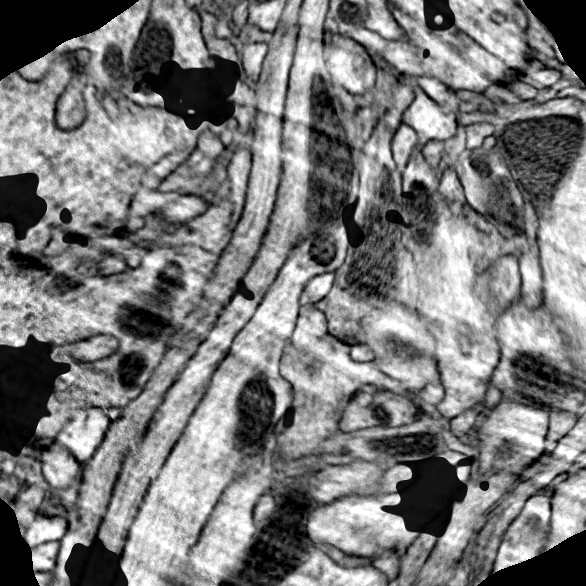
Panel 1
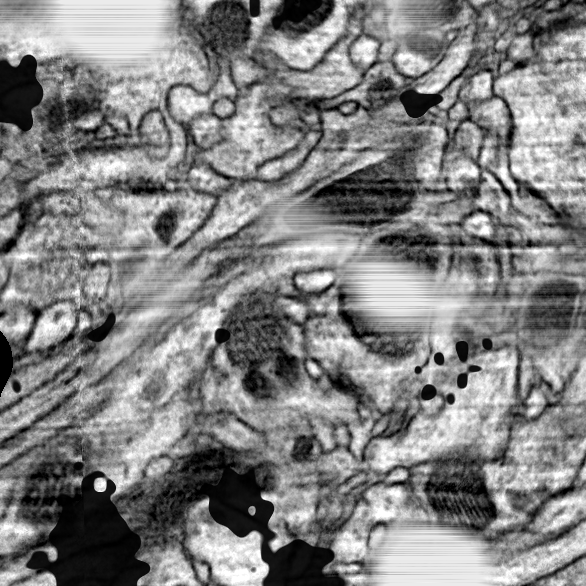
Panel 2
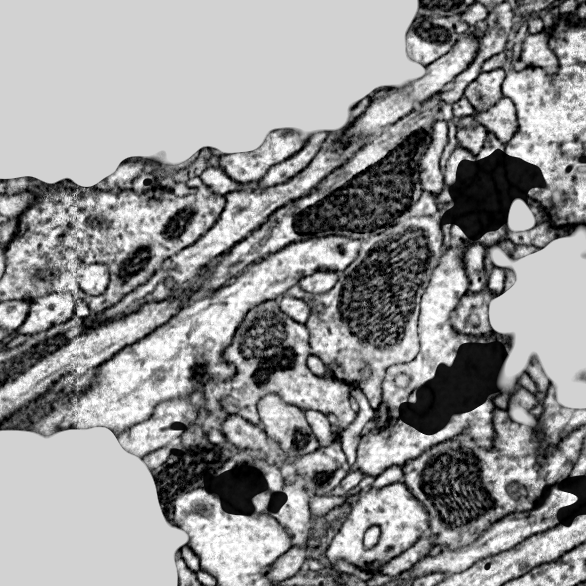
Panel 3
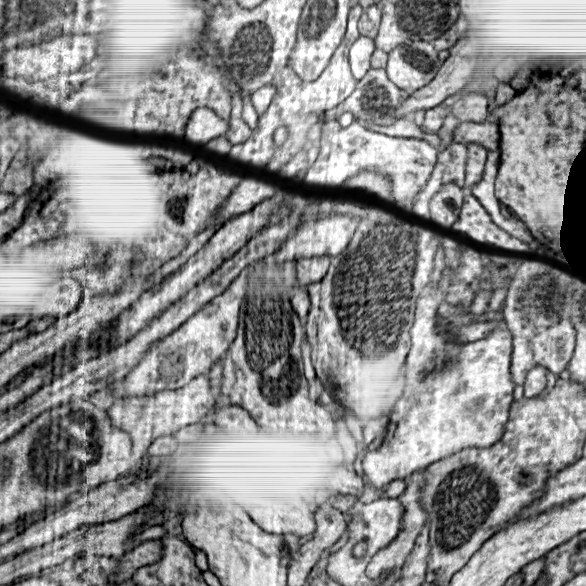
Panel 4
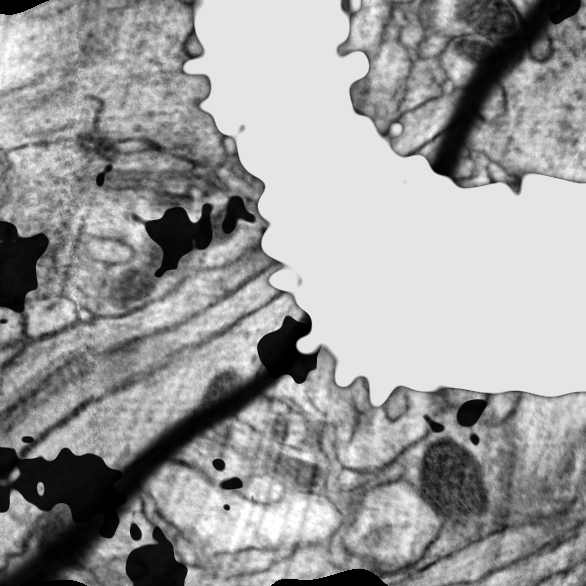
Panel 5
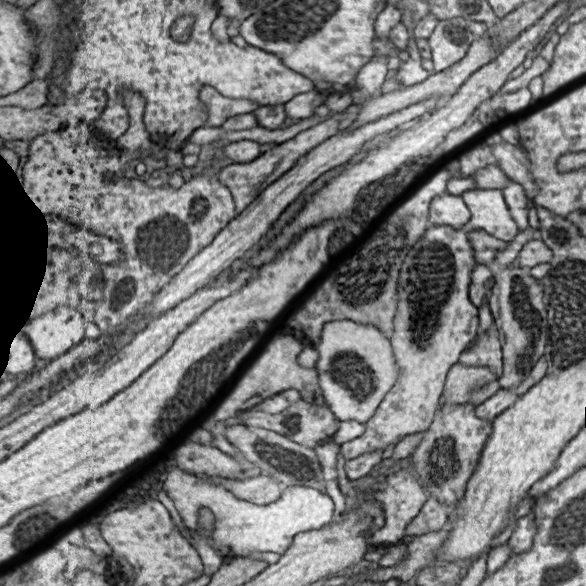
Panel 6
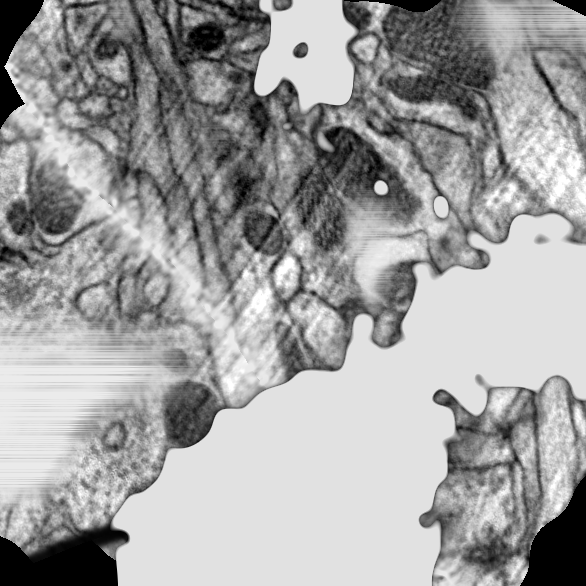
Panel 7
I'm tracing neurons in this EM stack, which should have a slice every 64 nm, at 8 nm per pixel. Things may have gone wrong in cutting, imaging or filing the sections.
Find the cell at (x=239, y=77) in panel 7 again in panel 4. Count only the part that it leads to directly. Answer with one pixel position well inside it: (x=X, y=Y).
(x=444, y=207)

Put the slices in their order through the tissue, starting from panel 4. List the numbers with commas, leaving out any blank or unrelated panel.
4, 2, 3, 5, 1, 6, 7

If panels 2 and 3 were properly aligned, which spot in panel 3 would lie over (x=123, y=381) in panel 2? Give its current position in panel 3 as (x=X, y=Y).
(x=125, y=366)

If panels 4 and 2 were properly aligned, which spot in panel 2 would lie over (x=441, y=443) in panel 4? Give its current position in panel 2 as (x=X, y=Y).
(x=449, y=446)

